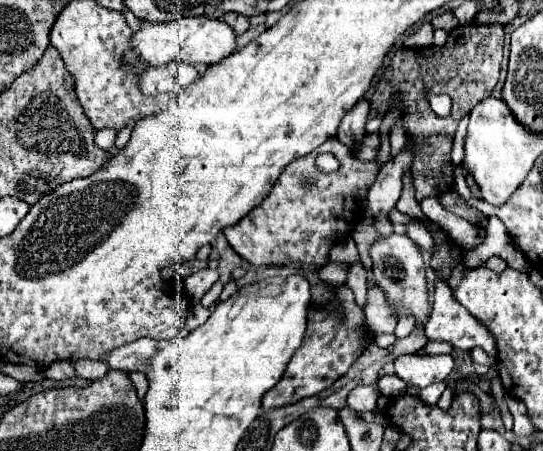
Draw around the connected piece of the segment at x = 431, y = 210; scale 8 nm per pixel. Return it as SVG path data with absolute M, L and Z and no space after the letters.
M436 196L424 198L420 202L420 208L432 222L440 224L458 244L462 244L468 250L476 248L478 244L482 244L486 240L486 230L482 230L482 228L470 224L468 220L460 218L458 214L442 208L442 204L438 202Z

